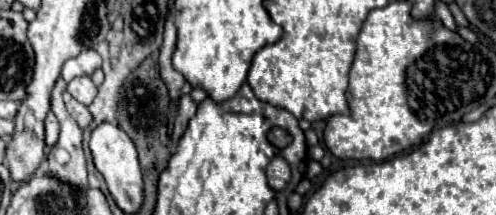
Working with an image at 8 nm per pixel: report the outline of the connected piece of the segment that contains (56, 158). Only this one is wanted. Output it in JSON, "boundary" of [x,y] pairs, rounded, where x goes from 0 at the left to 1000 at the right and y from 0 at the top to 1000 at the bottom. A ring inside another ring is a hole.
{"boundary":[[[117,358],[105,442],[101,442],[101,516],[117,544],[121,563],[121,647],[117,665],[101,693],[97,721],[97,805],[161,870],[157,926],[169,926],[177,851],[173,851],[173,730],[165,702],[165,600],[157,591],[157,572],[137,535],[129,470],[125,470],[125,433],[133,423],[133,377],[125,358]]]}

